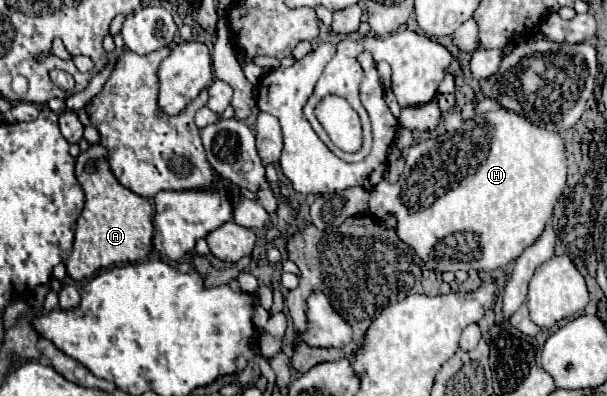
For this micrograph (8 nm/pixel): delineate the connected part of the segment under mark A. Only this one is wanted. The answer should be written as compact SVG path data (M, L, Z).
M90 145L76 159L76 179L80 181L86 203L76 223L76 239L66 259L68 275L74 281L86 281L102 269L140 261L152 251L152 205L148 199L122 187L108 167L108 153L100 145Z

